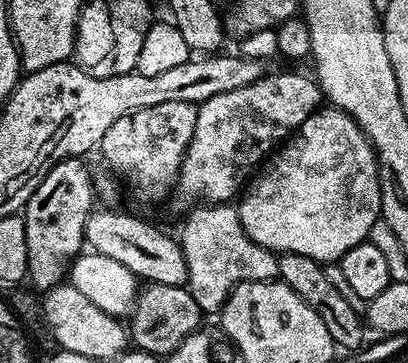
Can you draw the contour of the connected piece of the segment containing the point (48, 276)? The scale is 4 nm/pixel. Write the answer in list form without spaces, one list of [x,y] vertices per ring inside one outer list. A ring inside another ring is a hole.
[[[63,157],[52,163],[33,197],[29,197],[22,216],[27,246],[27,275],[43,293],[64,282],[69,264],[85,247],[87,218],[93,210],[91,202],[96,202],[97,196],[92,172],[87,172],[83,162],[79,157]]]

